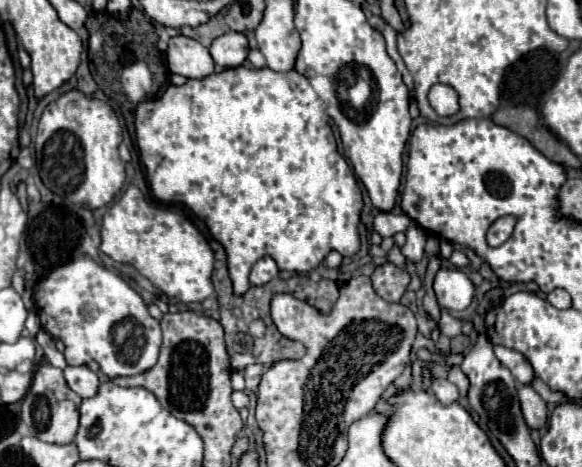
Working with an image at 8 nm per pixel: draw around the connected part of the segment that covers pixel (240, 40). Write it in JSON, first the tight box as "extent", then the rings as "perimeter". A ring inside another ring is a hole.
{"extent":[210,30,248,68],"perimeter":[[[230,30],[210,44],[210,54],[214,62],[222,68],[240,66],[248,56],[248,40],[244,34]]]}

